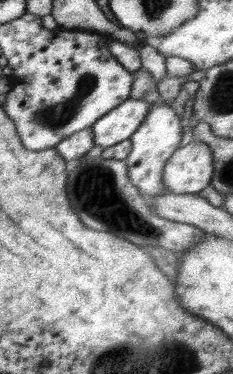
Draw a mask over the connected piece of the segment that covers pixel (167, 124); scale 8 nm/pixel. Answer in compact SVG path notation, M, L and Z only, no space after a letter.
M157 101L152 104L151 112L147 115L144 123L140 124L140 127L129 139L131 151L124 161L128 168L128 179L141 195L151 198L152 196L164 196L164 194L170 192L162 181L163 169L168 162L168 158L174 154L175 150L180 148L183 136L181 119L170 105L164 104L163 101Z

